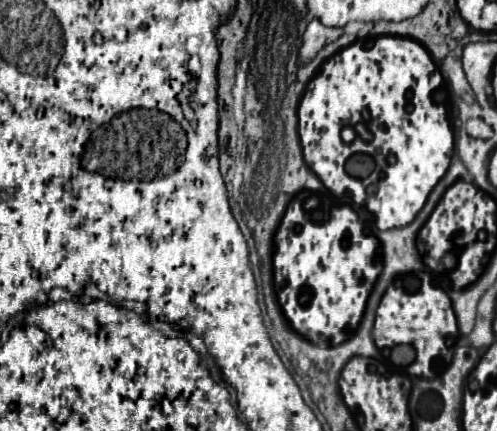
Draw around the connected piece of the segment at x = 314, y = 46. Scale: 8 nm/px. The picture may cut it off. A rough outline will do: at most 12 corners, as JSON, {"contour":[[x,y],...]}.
{"contour":[[312,20],[300,48],[300,62],[310,62],[344,28]]}

